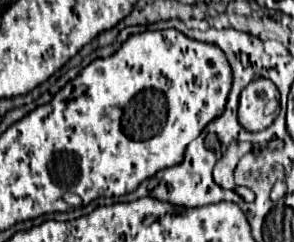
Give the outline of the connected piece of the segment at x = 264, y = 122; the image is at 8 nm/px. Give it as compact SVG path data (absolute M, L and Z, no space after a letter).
M254 79L244 87L240 95L238 121L246 131L262 131L274 121L272 115L264 113L264 107L272 97L278 97L278 89L270 79Z

